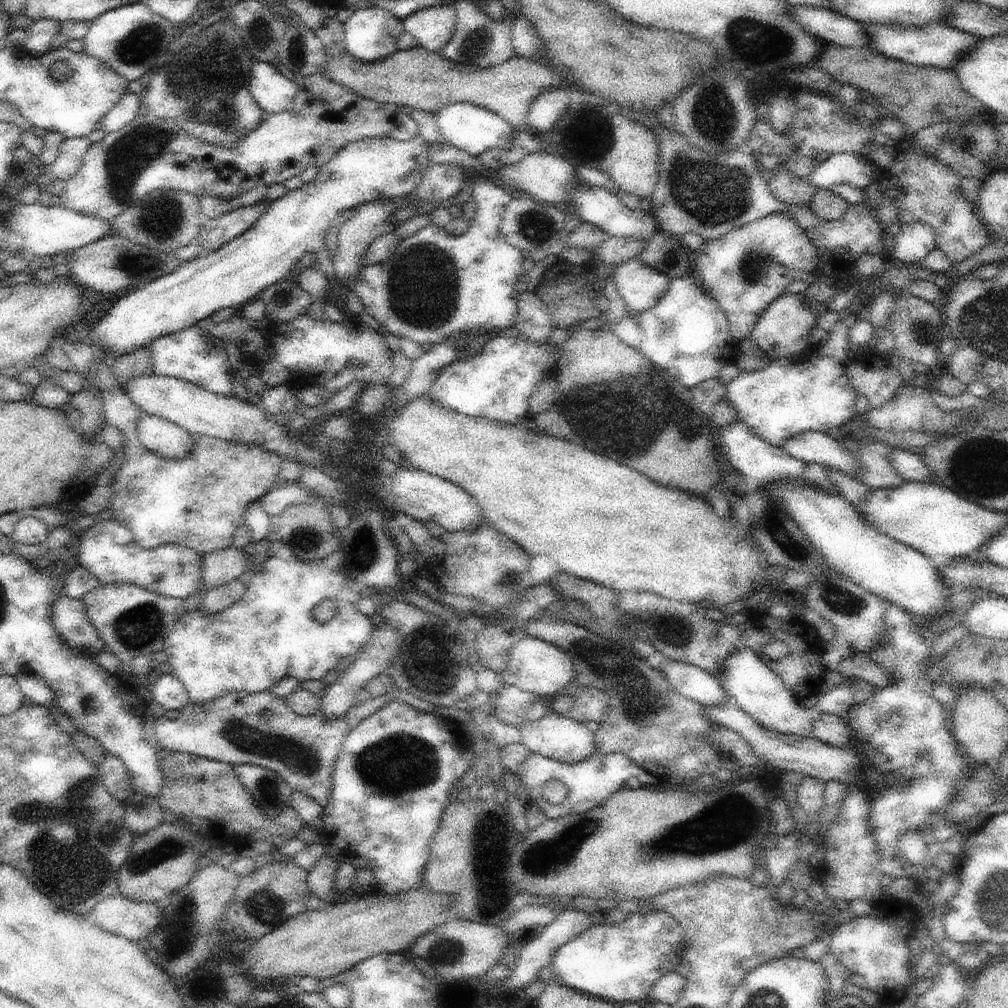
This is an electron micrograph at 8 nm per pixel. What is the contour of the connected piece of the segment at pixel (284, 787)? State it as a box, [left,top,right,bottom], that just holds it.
[233,763,293,818]

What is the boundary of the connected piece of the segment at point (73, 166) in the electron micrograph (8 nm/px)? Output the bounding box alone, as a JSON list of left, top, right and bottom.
[44,137,92,180]

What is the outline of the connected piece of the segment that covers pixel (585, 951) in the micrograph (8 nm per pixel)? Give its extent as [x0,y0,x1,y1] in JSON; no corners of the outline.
[552,910,686,1005]

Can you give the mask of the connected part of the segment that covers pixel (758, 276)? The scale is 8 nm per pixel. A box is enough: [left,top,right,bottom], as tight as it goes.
[690,212,820,344]

